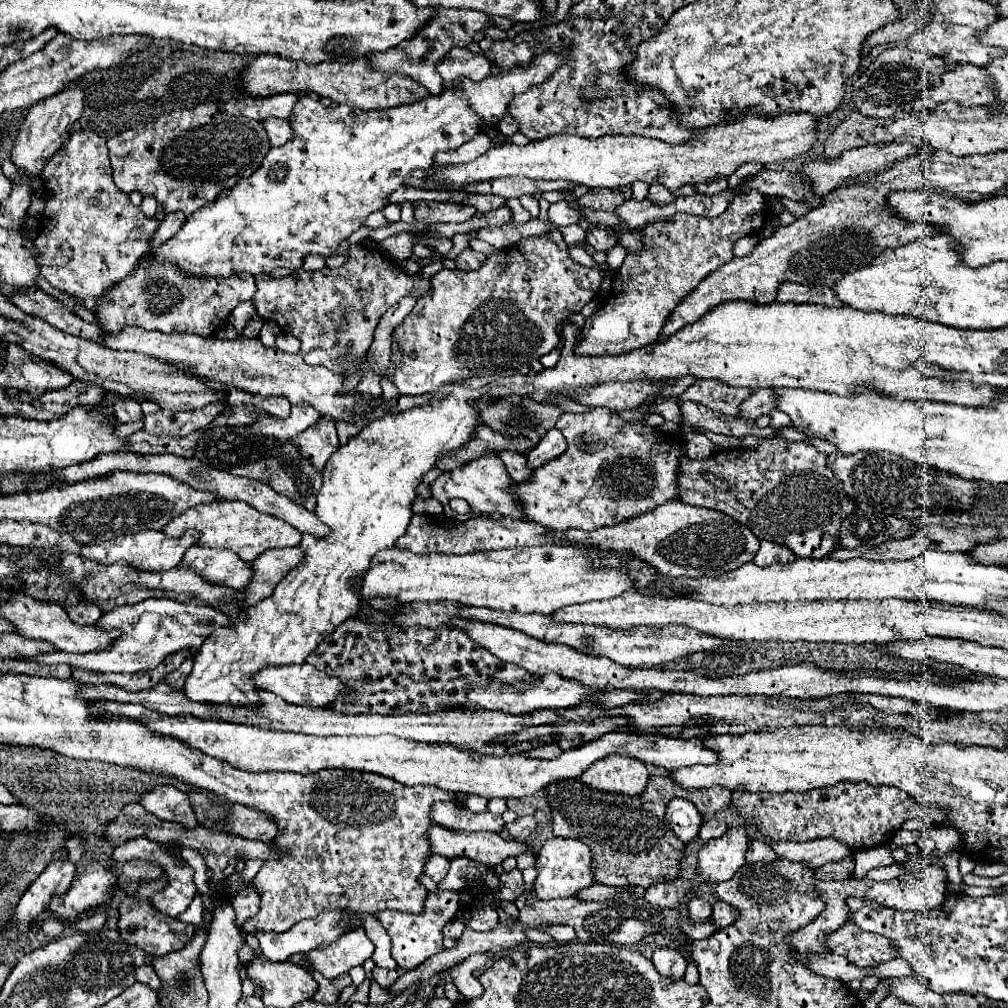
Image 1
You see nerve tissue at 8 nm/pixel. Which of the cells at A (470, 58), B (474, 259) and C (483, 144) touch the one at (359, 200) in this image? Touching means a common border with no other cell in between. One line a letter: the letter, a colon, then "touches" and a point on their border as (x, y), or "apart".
A: touches (473, 81)
B: apart
C: touches (452, 150)

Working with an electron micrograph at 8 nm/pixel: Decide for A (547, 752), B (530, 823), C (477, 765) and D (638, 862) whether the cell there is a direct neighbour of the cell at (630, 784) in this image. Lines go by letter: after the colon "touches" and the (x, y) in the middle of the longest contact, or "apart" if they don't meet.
A: apart
B: apart
C: touches (613, 754)
D: touches (613, 793)

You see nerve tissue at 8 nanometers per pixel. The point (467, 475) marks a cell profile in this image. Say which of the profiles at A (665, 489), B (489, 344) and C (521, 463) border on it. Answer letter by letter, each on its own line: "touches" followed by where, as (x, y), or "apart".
A: touches (522, 507)
B: apart
C: touches (506, 469)

